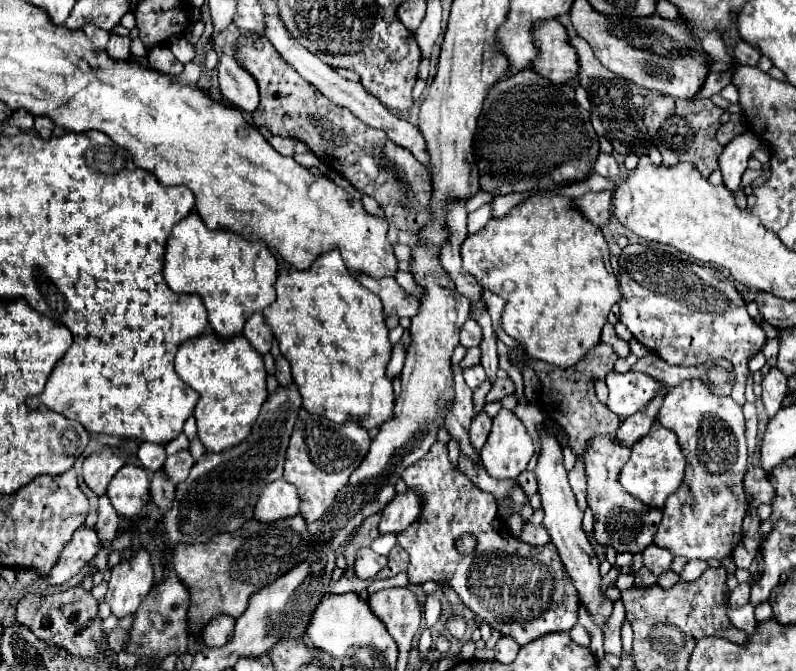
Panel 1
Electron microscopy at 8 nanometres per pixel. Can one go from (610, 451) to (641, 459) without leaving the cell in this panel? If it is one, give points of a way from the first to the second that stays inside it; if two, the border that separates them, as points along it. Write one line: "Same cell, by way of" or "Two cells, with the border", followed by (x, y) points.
Two cells, with the border (631, 447), (631, 457), (627, 460), (619, 476), (620, 485), (630, 495), (644, 503), (644, 505), (662, 510)

